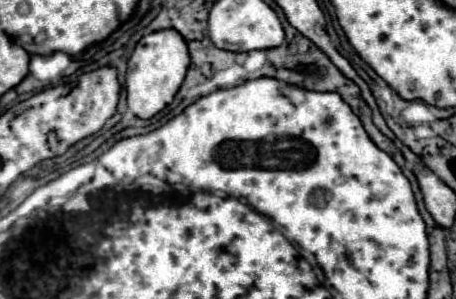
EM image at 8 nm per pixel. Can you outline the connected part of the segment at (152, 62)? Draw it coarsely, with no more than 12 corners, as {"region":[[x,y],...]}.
{"region":[[173,28],[143,36],[127,68],[127,104],[151,118],[189,68]]}

